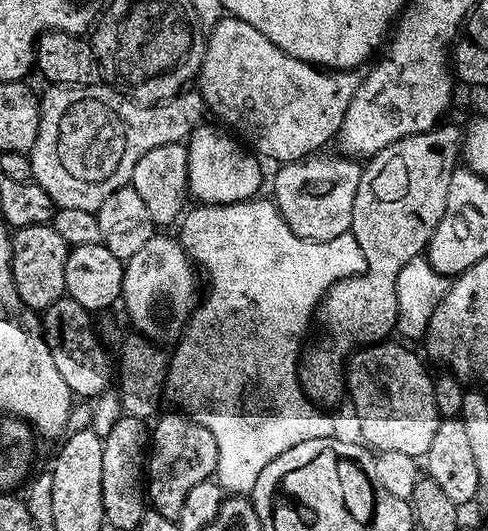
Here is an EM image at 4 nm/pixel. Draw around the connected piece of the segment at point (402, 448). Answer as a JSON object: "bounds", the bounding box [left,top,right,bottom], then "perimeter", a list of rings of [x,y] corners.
{"bounds":[345,338,443,457],"perimeter":[[[390,338],[379,344],[358,348],[347,360],[345,383],[347,396],[357,411],[360,439],[377,452],[395,450],[399,454],[424,457],[435,438],[443,417],[437,412],[434,377],[425,369],[426,361],[416,356],[404,343]]]}

